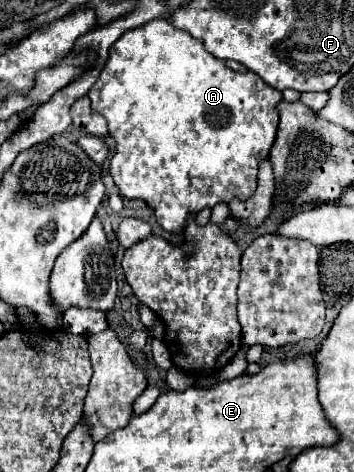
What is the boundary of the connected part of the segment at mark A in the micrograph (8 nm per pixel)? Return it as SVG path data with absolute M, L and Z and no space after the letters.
M153 19L137 29L131 29L127 33L123 33L119 37L119 41L109 49L109 59L99 75L97 85L91 87L89 91L89 99L91 99L91 107L95 113L103 115L109 123L109 135L115 139L117 143L117 153L111 159L111 177L115 181L115 185L119 187L119 193L125 199L141 199L145 201L157 217L157 223L169 231L169 233L183 233L187 227L187 217L191 213L199 213L201 209L211 209L217 203L229 203L231 199L239 199L245 201L253 195L255 187L257 187L257 169L259 163L263 159L269 157L269 151L273 147L275 135L277 135L277 125L279 125L279 113L277 113L277 103L283 99L281 91L271 89L269 85L265 85L265 81L259 81L259 77L255 77L255 73L251 71L243 71L241 67L231 65L231 69L227 67L227 61L219 61L217 57L211 57L211 53L207 53L203 49L203 43L195 37L191 37L191 33L185 33L183 29L177 29L171 25L171 21L167 19Z

